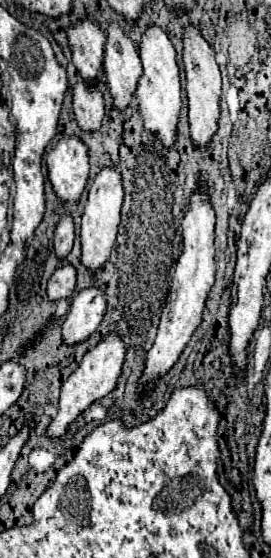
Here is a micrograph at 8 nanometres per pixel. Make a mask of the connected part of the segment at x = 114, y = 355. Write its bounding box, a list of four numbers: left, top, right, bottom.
[46,333,126,441]

